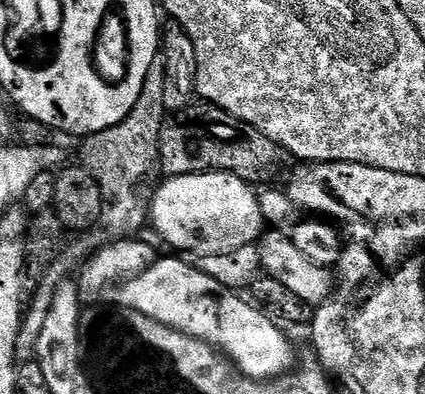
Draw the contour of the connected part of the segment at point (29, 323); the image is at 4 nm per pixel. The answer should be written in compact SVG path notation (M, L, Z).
M158 52L151 65L147 68L146 79L139 100L127 117L119 124L101 132L88 134L84 137L81 148L80 163L95 176L102 197L102 207L99 217L89 230L82 231L62 249L60 257L53 262L47 274L36 283L37 294L28 301L22 315L21 330L16 340L18 361L32 361L36 355L39 336L42 335L43 325L47 322L55 296L61 286L66 283L65 276L78 271L81 262L90 255L97 253L111 243L134 239L136 234L148 223L154 191L136 190L141 180L155 174L160 167L159 132L167 117L164 101L166 78L166 62L163 54Z

